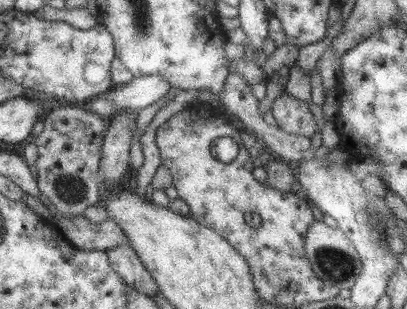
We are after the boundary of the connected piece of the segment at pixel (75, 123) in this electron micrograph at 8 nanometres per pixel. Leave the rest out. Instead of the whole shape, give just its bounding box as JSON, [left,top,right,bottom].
[34,104,107,215]

